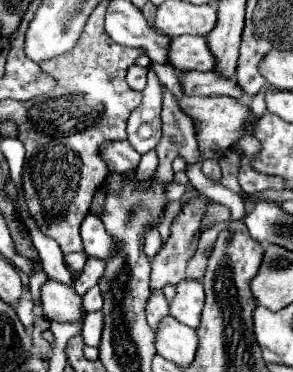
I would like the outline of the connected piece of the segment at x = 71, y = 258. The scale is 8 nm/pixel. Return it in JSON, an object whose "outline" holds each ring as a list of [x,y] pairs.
{"outline":[[[74,252],[74,254],[68,254],[68,258],[64,258],[64,264],[66,264],[66,268],[70,270],[70,272],[74,272],[72,274],[72,278],[76,278],[76,276],[80,276],[82,274],[82,268],[84,268],[84,264],[86,264],[86,254],[78,254],[78,252]]]}

